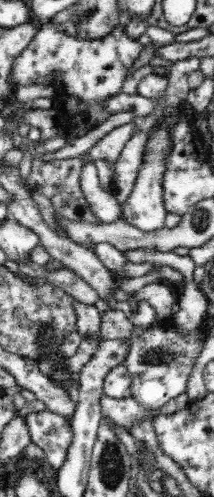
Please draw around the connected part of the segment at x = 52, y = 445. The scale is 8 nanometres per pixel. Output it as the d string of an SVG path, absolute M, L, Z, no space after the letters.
M47 409L30 412L23 419L32 444L44 452L48 464L60 469L72 440L71 427L64 426L61 415Z

